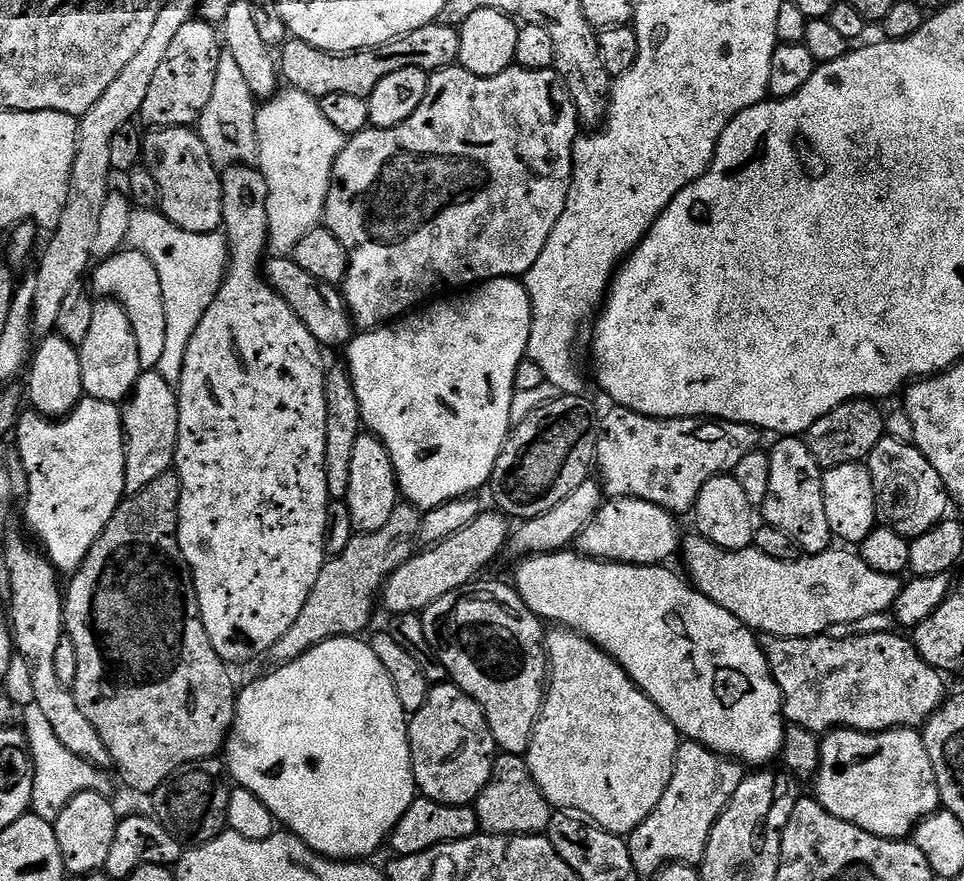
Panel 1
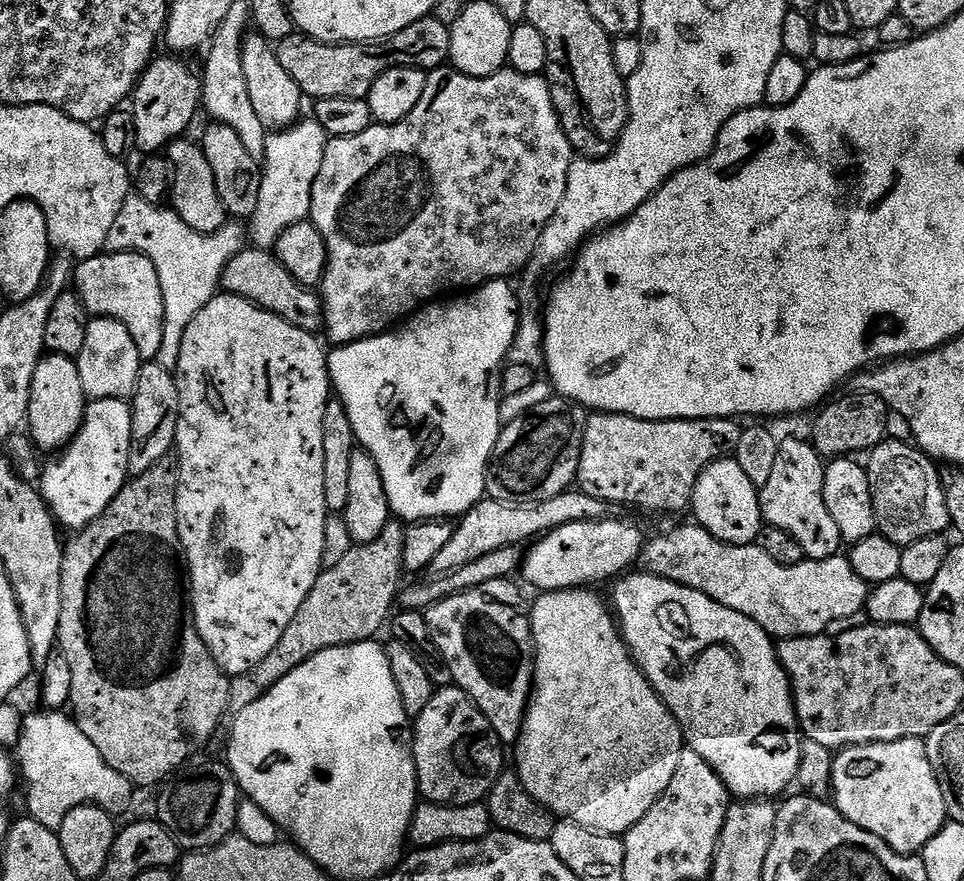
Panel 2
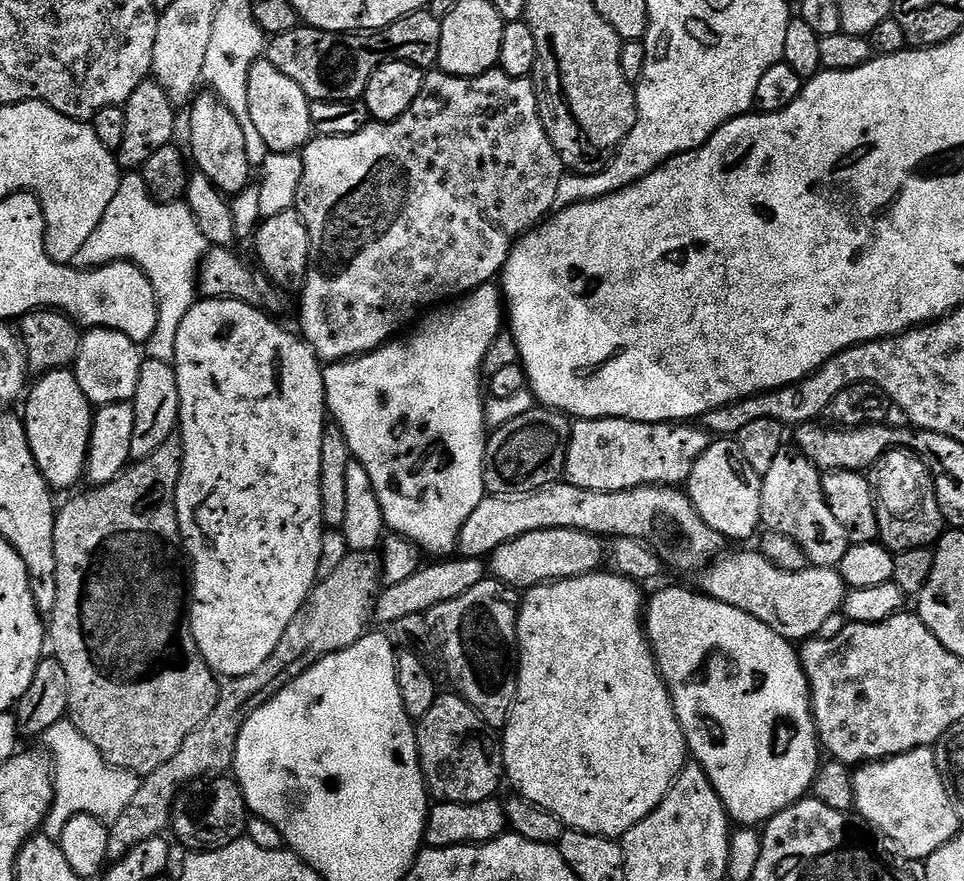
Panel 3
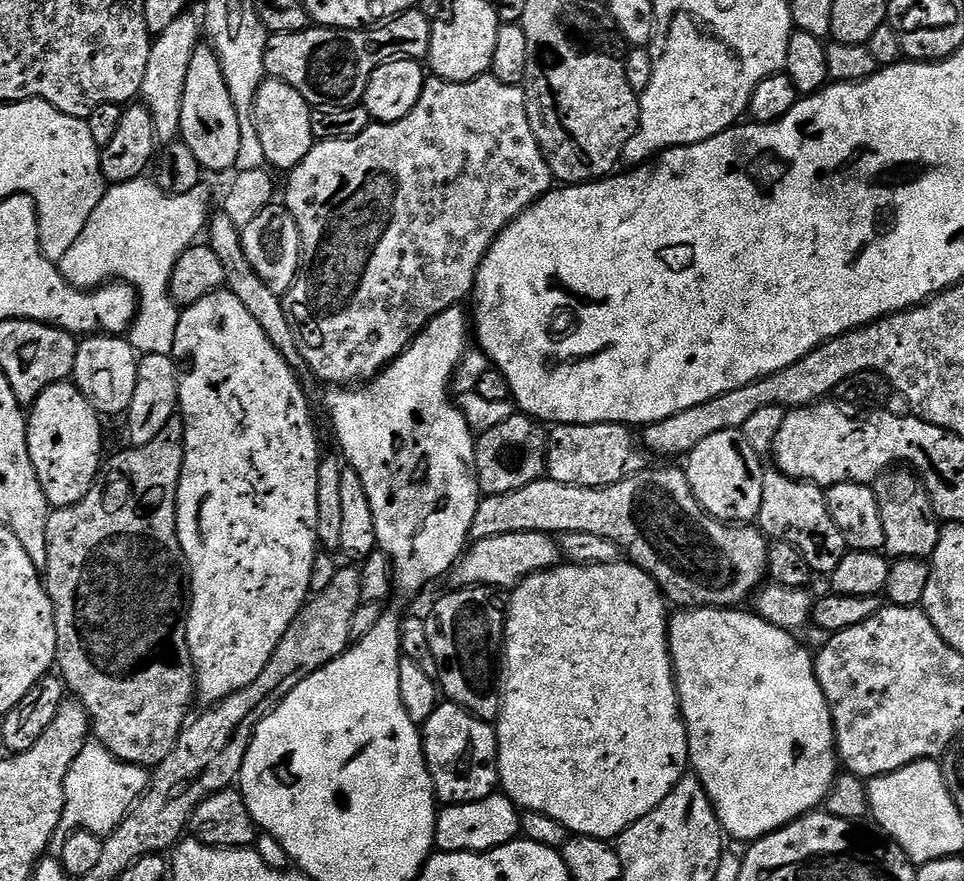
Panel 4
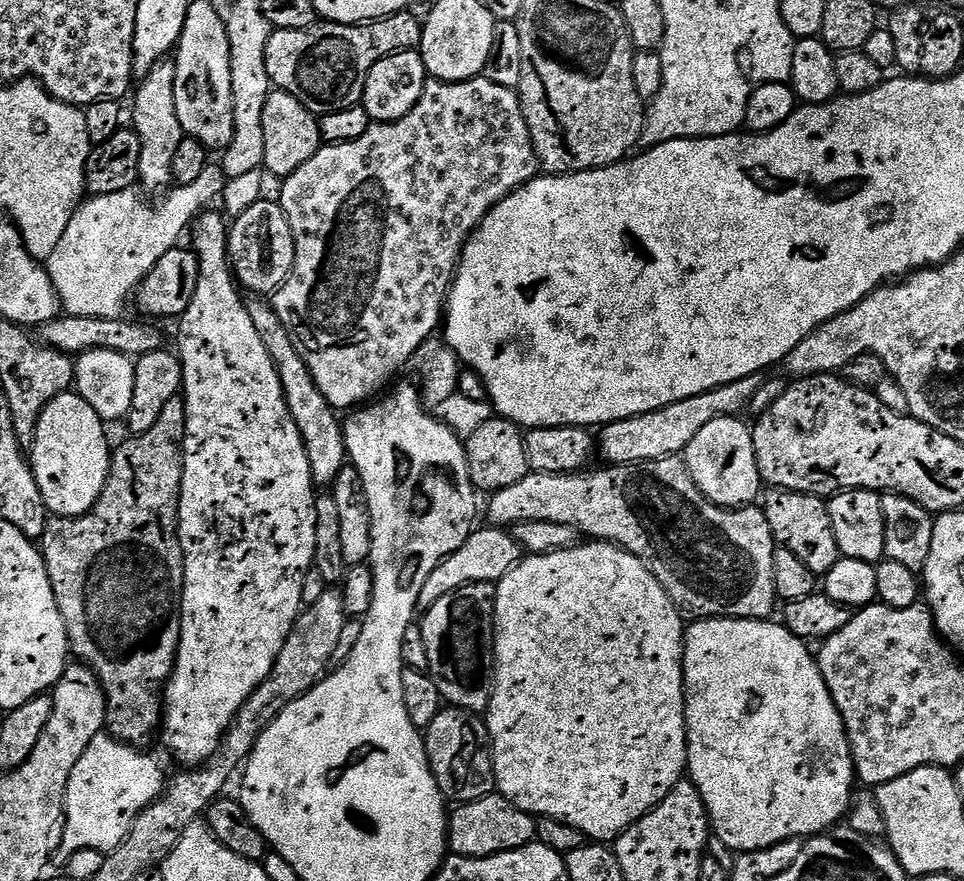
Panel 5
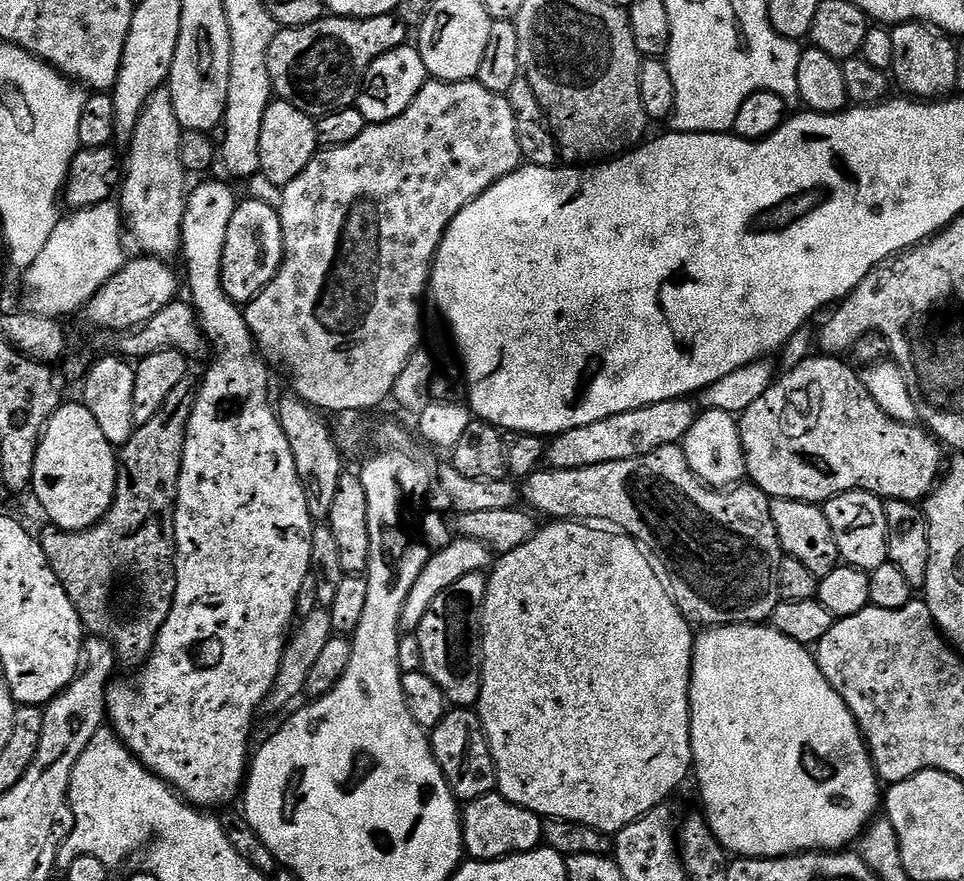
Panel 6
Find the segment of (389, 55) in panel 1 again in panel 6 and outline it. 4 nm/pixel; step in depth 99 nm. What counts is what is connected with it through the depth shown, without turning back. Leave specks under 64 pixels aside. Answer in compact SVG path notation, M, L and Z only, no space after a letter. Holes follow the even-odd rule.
M328 14L318 22L310 22L310 26L280 28L274 42L270 42L268 51L268 73L273 93L279 99L290 102L290 106L298 106L298 110L313 118L343 108L351 108L355 105L356 96L360 92L360 79L366 74L368 67L378 58L382 58L382 54L405 47L409 43L408 32L410 32L409 25L403 24L396 14L375 16L365 20Z

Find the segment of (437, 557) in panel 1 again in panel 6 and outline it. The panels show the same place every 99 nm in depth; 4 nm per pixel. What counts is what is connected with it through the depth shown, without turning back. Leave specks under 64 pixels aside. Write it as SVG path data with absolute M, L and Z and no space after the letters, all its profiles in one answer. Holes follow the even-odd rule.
M667 444L658 450L654 450L645 456L626 458L618 462L602 462L598 466L586 466L574 470L562 470L561 468L541 467L527 477L522 484L522 500L533 513L548 516L552 520L578 520L581 522L604 522L609 520L613 529L619 530L626 536L632 537L641 548L647 550L655 559L660 559L659 567L662 569L662 579L672 596L678 610L685 616L688 623L693 626L703 626L705 629L722 628L726 624L764 624L771 621L772 611L780 603L778 594L778 566L782 559L780 543L778 542L778 530L774 530L774 518L770 518L770 506L772 500L764 491L757 488L751 482L741 482L734 488L717 490L703 484L698 477L688 468L686 454L680 444Z

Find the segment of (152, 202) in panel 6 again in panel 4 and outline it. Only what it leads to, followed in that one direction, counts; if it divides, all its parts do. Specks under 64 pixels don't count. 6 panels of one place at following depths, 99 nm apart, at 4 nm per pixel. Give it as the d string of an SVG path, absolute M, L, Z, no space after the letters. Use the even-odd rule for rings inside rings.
M191 11L183 12L181 16L174 18L174 22L170 22L170 26L166 26L166 30L159 32L153 39L150 62L146 62L146 78L142 78L140 96L144 107L150 110L156 139L161 145L172 143L180 134L182 94L186 90L186 74L190 71L190 58L194 58L202 40L201 17L192 15Z

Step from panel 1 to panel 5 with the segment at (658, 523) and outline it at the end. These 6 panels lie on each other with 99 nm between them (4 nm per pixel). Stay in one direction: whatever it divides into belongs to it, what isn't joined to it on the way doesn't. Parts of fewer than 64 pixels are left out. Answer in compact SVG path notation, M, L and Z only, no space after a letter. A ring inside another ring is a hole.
M500 526L487 527L477 527L466 538L466 542L458 546L458 550L454 550L441 564L434 566L430 578L426 578L426 583L422 586L421 609L427 610L430 606L434 606L434 602L438 602L438 598L446 598L446 594L467 584L495 585L515 564L520 563L522 547L515 535Z

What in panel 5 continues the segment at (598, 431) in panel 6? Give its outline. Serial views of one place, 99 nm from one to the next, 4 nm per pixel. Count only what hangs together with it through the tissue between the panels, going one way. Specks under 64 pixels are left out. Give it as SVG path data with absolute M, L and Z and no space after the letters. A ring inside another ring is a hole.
M763 375L747 376L733 384L718 386L706 394L674 402L665 408L659 408L634 418L622 418L613 424L605 424L598 432L598 452L605 456L609 465L637 464L647 460L661 460L667 456L680 456L690 441L698 435L702 426L714 422L719 416L740 416L749 407L754 394L762 386Z

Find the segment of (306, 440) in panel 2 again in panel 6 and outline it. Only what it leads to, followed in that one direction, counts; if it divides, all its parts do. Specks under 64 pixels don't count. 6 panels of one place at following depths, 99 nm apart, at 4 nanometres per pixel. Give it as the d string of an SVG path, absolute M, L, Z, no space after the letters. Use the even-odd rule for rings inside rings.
M204 184L197 192L189 191L184 205L184 221L180 231L180 246L184 256L186 276L186 292L189 292L190 303L200 319L200 329L205 339L216 346L220 357L204 372L204 384L199 385L196 394L196 405L190 414L190 422L186 430L186 446L182 458L182 470L178 478L176 491L176 589L174 602L170 606L170 614L156 635L156 644L149 652L140 672L133 684L113 683L108 690L107 723L117 738L128 747L136 759L144 763L160 780L165 780L168 787L175 790L187 803L201 810L216 810L219 804L228 804L241 795L246 783L250 767L250 748L248 739L252 736L252 723L256 720L256 711L261 711L264 699L276 681L280 663L284 657L286 637L294 624L298 590L302 590L302 582L310 574L310 542L314 521L310 510L306 510L306 494L302 494L302 482L298 478L298 466L294 454L290 451L290 442L280 425L280 417L274 407L274 396L268 393L268 368L263 355L252 339L252 332L246 326L241 305L236 304L222 290L222 250L226 250L226 229L230 227L230 218L234 218L234 210L238 203L235 196L224 184Z

